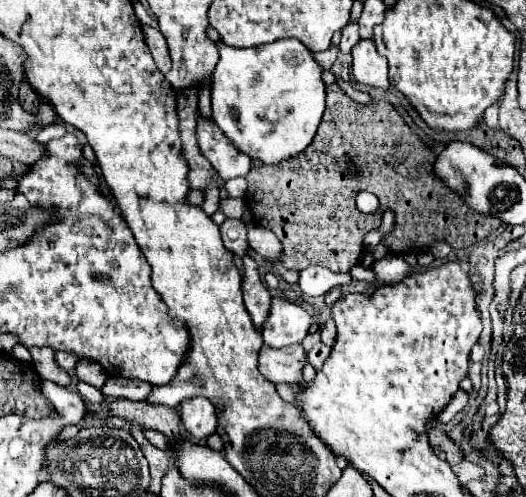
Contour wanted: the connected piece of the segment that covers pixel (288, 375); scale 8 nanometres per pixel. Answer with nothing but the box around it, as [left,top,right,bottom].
[258,345,306,383]

